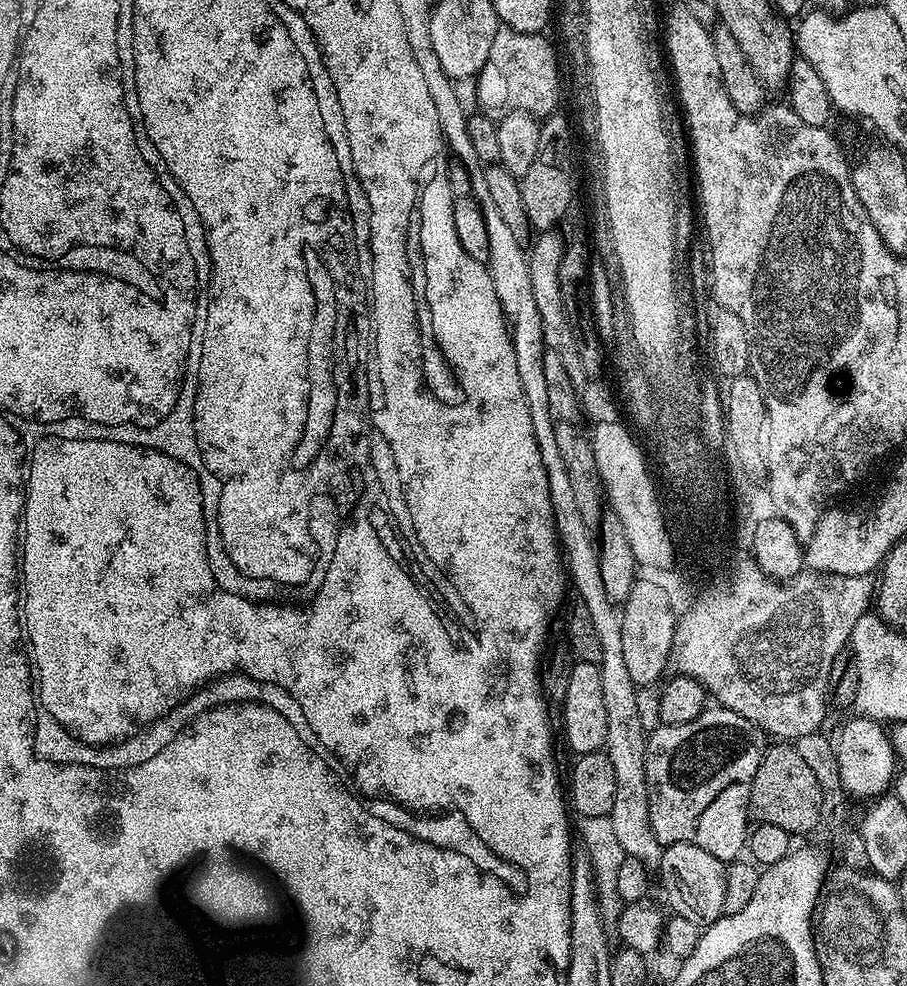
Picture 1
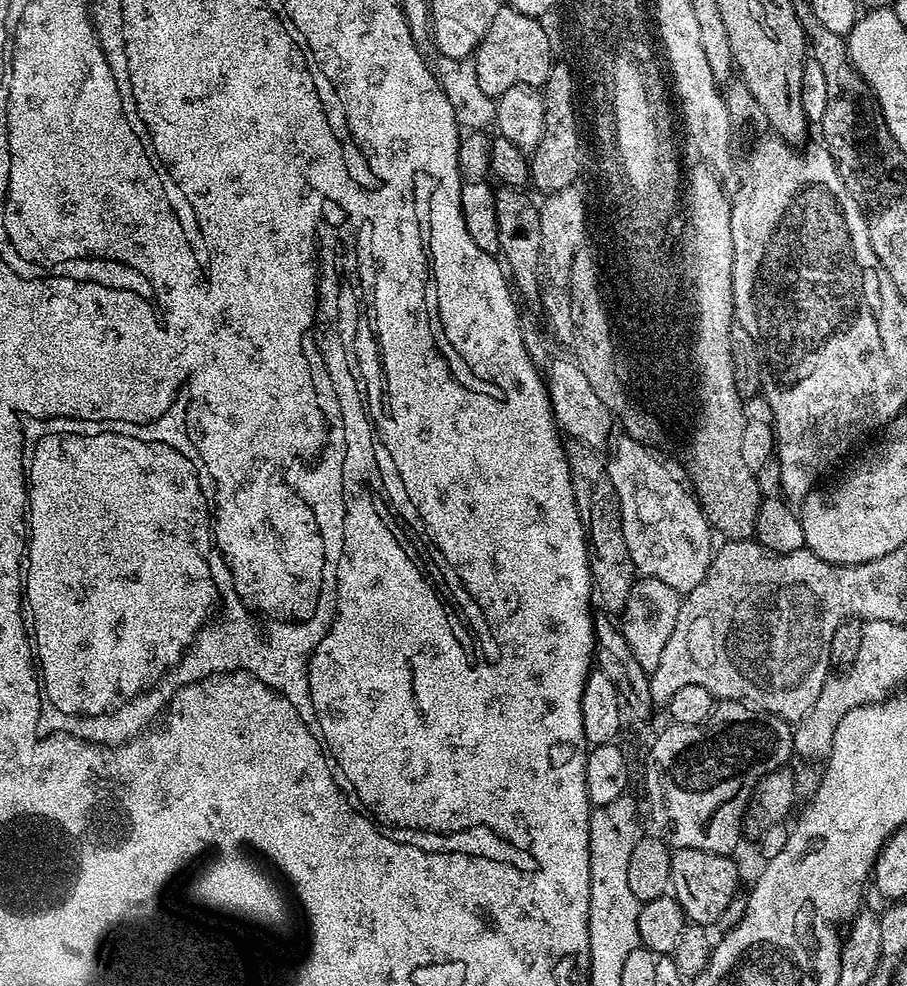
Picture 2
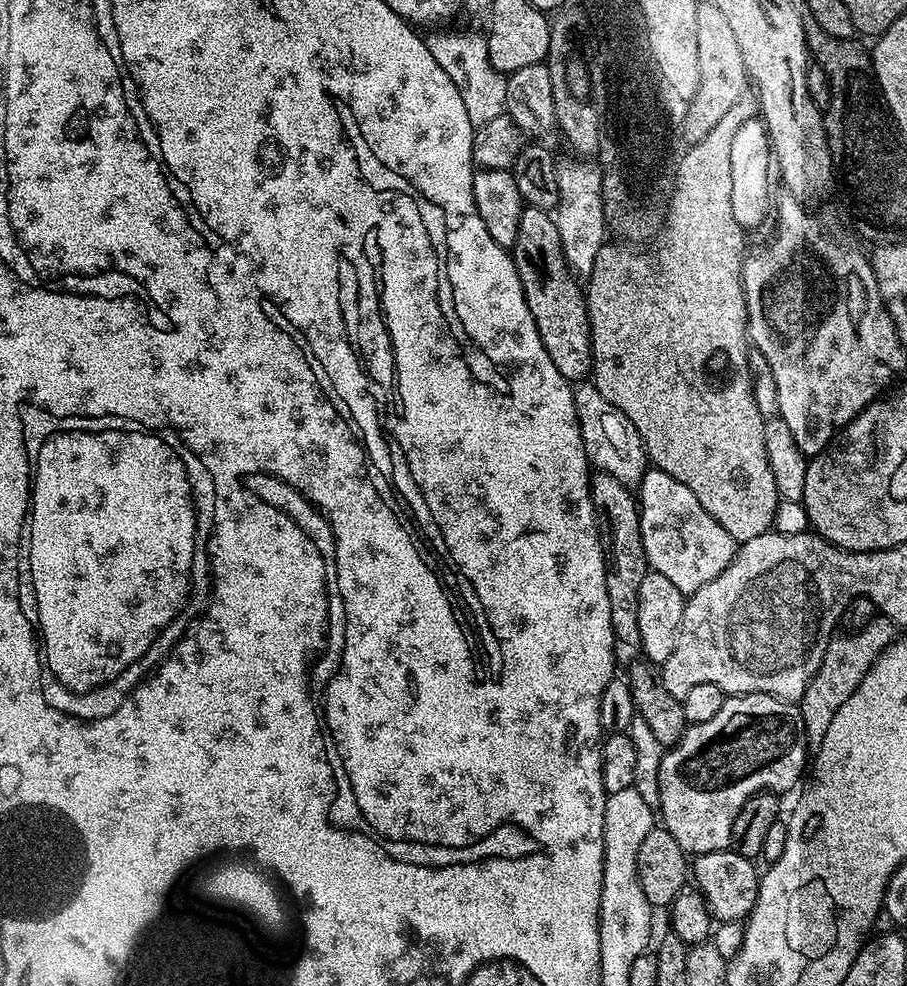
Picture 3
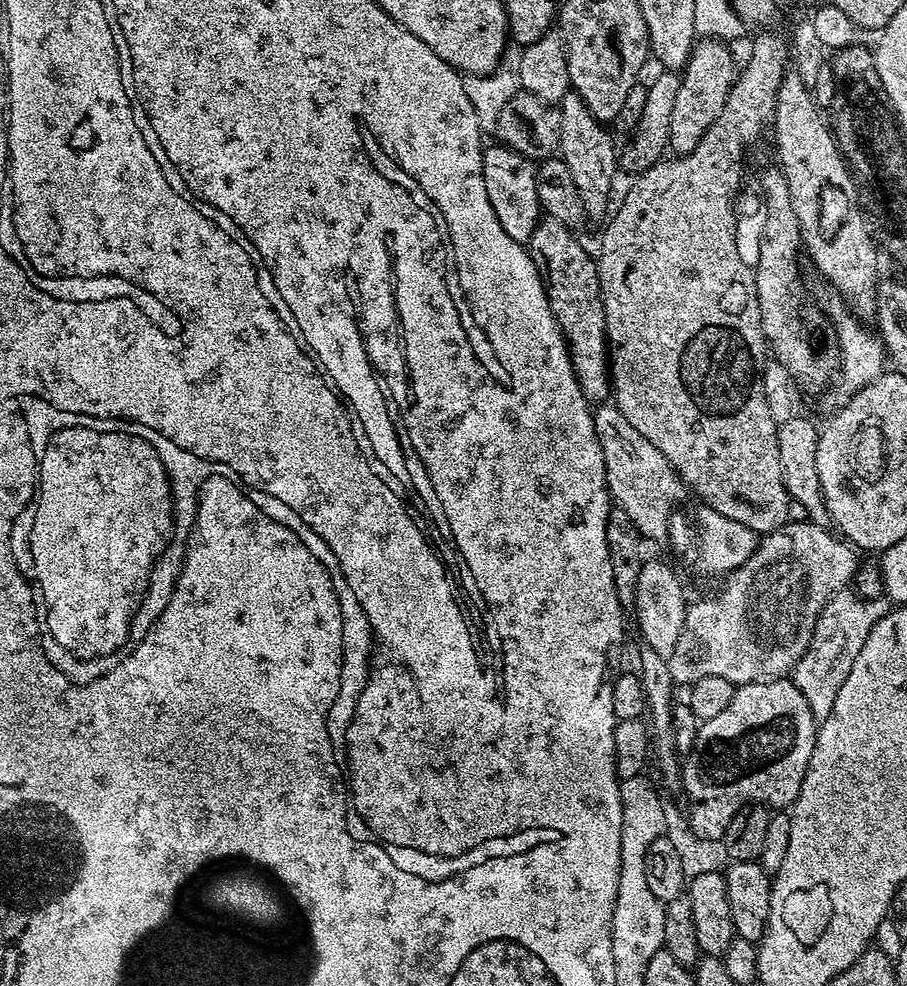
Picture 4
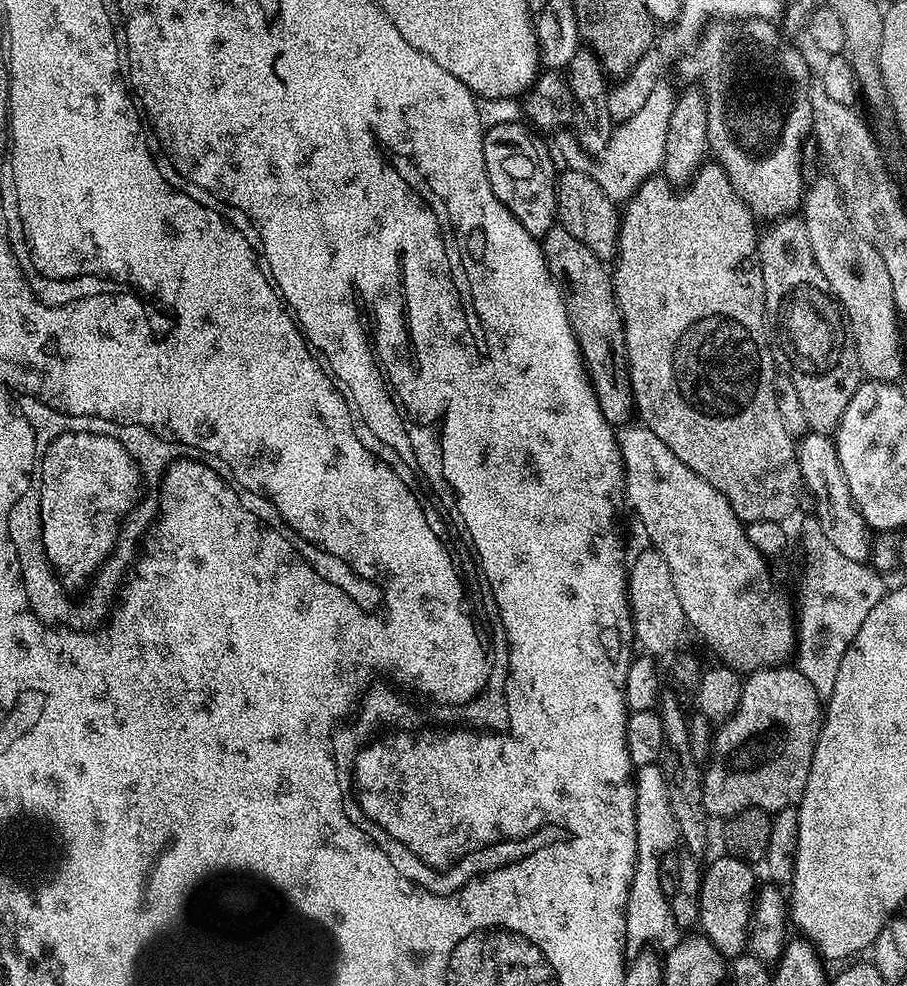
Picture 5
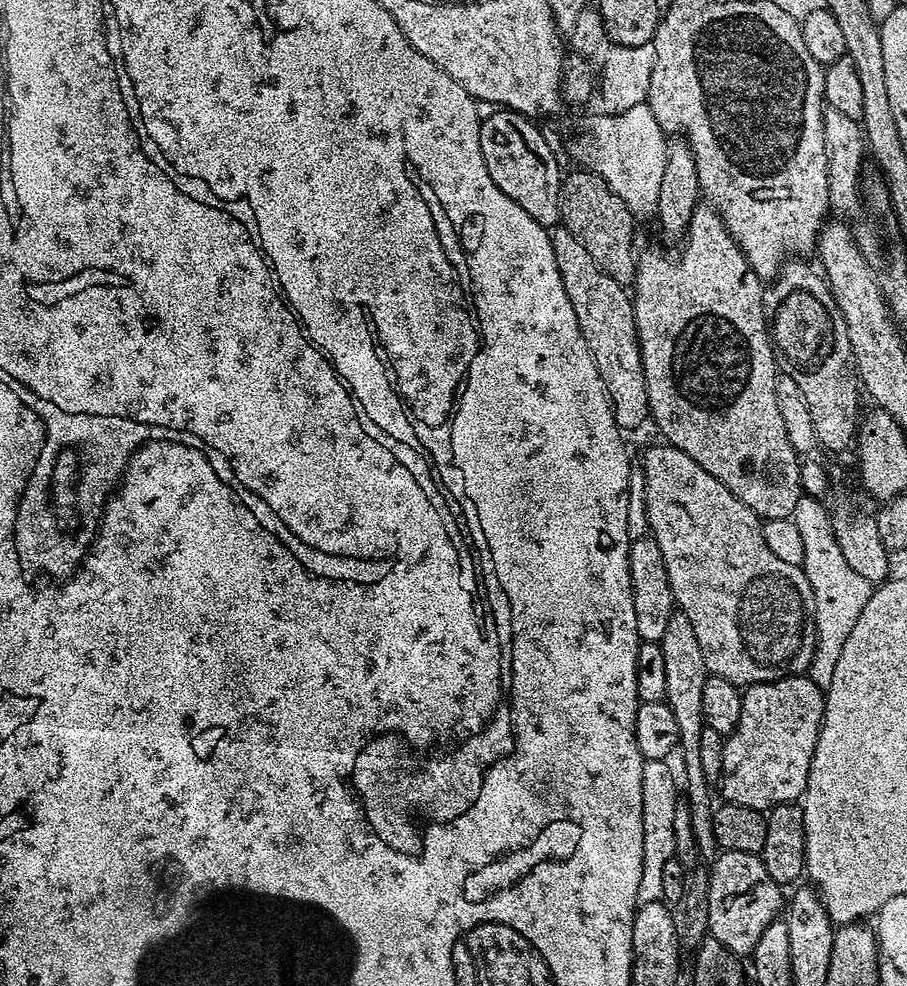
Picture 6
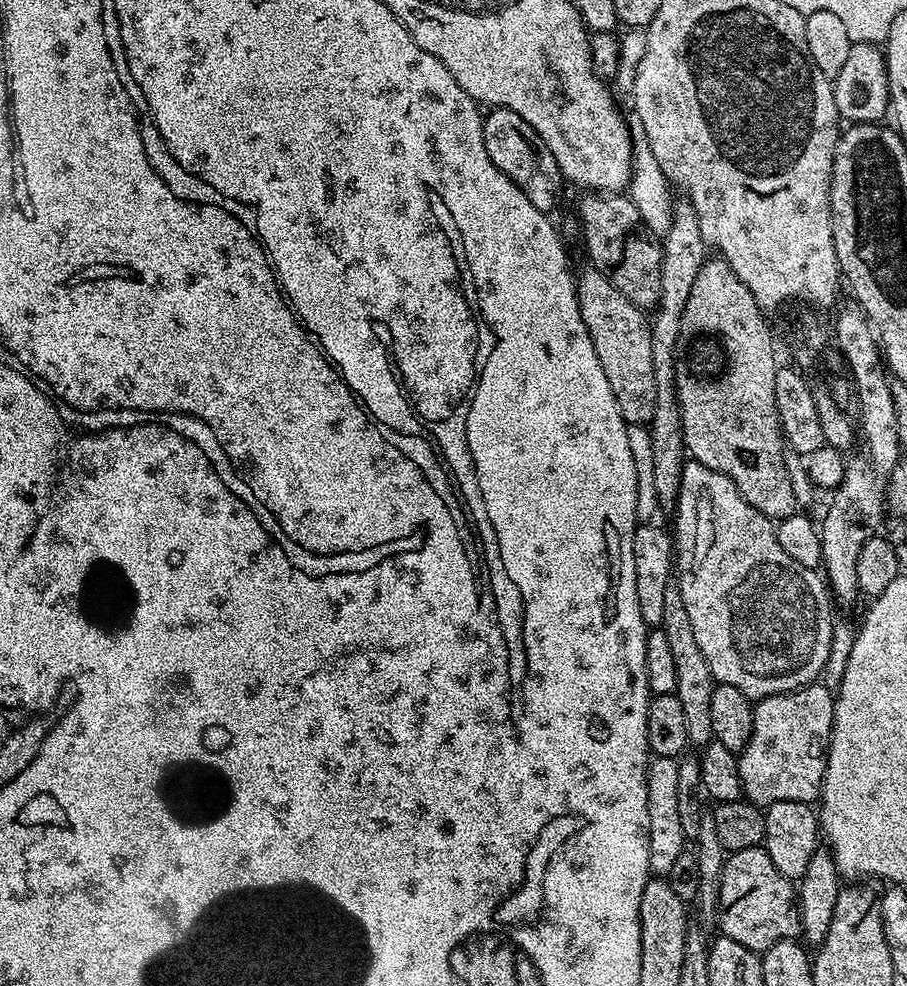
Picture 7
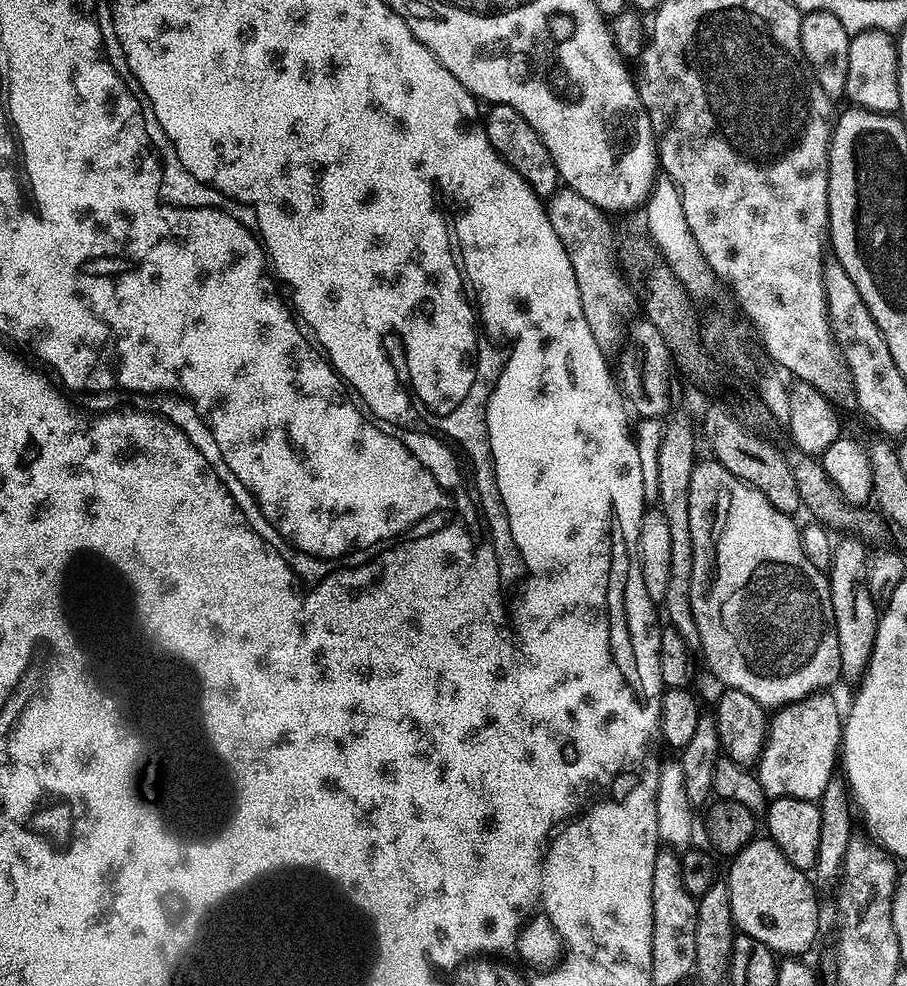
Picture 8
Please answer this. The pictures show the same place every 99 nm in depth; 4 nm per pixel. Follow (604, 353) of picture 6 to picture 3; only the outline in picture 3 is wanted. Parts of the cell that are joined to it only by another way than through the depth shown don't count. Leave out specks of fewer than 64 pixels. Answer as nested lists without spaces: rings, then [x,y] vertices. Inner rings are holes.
[[[525,207],[524,212],[518,218],[518,236],[514,238],[514,246],[510,251],[514,266],[518,270],[518,278],[522,282],[526,306],[530,306],[530,314],[538,326],[538,334],[546,346],[546,354],[550,354],[550,362],[558,366],[558,374],[565,376],[569,382],[583,381],[592,370],[588,301],[585,289],[581,285],[580,288],[576,285],[575,278],[577,277],[570,271],[568,261],[564,258],[555,219],[545,209]]]

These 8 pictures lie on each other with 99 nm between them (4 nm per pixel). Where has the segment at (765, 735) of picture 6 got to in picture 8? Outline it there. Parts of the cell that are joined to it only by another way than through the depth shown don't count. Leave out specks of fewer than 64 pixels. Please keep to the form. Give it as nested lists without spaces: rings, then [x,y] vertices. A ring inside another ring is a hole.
[[[827,691],[813,692],[805,700],[785,704],[771,717],[768,740],[758,761],[758,775],[762,790],[770,798],[789,796],[819,801],[826,782],[837,771],[842,756],[842,708]]]

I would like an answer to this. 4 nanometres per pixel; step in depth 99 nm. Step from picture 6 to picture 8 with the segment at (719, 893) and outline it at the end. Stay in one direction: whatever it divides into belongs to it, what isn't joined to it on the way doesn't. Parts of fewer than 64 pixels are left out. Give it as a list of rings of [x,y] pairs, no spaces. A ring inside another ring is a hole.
[[[771,838],[751,840],[737,856],[731,857],[729,864],[732,865],[728,868],[726,883],[732,922],[737,929],[785,957],[796,958],[804,954],[800,952],[806,951],[820,932],[817,885],[810,879],[809,873],[794,866],[794,862],[778,850]]]

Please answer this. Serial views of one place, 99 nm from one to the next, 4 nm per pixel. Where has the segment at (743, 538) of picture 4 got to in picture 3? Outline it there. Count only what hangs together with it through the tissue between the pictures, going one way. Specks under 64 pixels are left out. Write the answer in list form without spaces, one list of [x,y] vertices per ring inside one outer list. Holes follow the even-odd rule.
[[[657,468],[647,469],[636,492],[639,533],[649,569],[665,575],[685,596],[708,585],[733,560],[738,547],[714,518],[701,508],[692,490]]]

